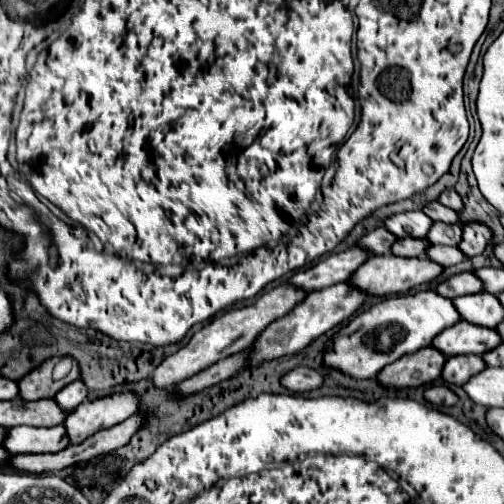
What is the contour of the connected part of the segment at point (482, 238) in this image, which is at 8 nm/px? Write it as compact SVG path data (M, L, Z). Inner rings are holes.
M467 223L463 227L463 239L461 239L461 243L457 247L467 257L473 257L473 255L481 255L489 241L491 241L491 231L485 225L481 225L481 223Z

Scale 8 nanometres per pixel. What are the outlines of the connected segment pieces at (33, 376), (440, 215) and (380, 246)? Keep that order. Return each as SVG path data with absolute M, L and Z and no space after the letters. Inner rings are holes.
M47 359L43 365L35 367L29 375L25 375L17 385L19 385L19 397L25 401L37 401L37 399L53 399L53 395L63 389L67 383L79 379L79 367L73 363L71 371L59 379L53 381L51 373L55 367L55 359Z
M431 201L423 207L423 213L429 215L433 221L443 221L443 223L457 223L459 221L459 215L455 211L451 211L449 207L443 207L441 203L437 201Z
M377 227L369 233L365 233L357 245L361 249L369 249L371 255L389 255L391 253L391 245L397 241L395 235L391 235L385 227Z

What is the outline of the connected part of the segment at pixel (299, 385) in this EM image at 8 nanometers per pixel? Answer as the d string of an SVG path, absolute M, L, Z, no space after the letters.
M309 367L291 369L289 373L285 373L281 377L281 385L291 393L305 393L305 391L311 391L311 389L319 387L321 383L323 383L323 377Z

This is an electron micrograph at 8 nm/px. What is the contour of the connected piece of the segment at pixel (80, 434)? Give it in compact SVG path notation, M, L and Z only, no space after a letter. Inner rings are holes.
M117 393L95 401L81 403L75 411L65 417L65 431L69 443L81 443L97 431L115 427L137 411L137 395L133 393Z

